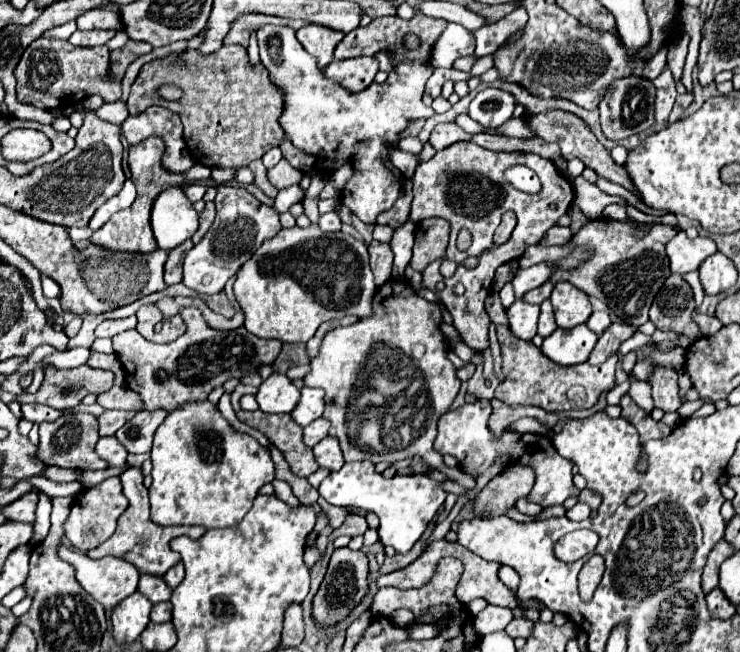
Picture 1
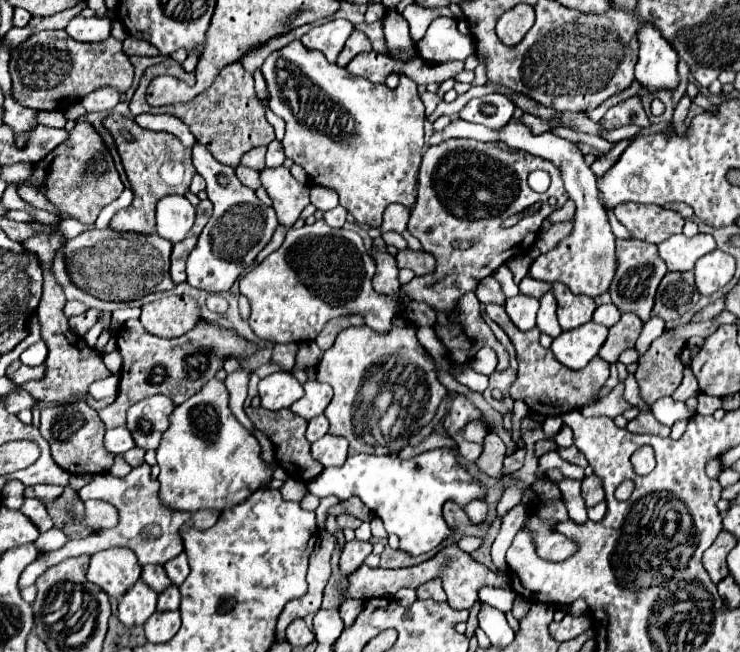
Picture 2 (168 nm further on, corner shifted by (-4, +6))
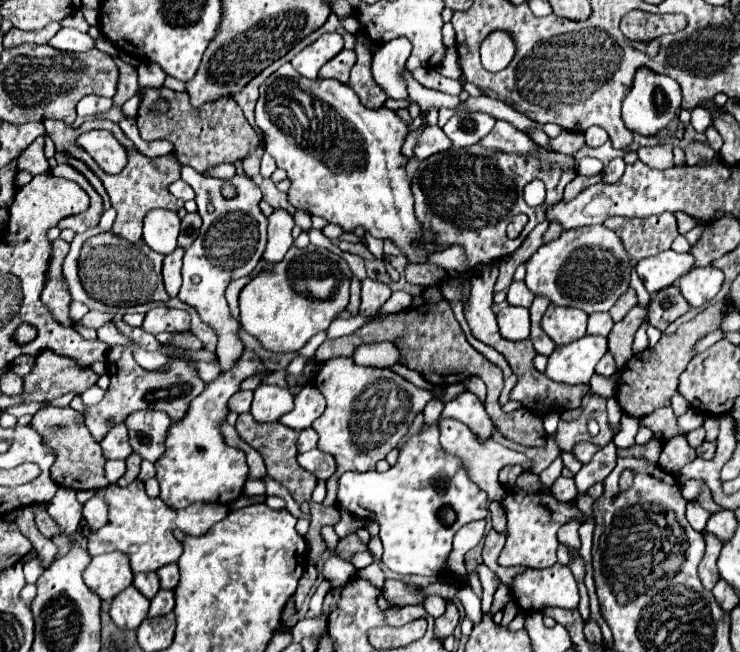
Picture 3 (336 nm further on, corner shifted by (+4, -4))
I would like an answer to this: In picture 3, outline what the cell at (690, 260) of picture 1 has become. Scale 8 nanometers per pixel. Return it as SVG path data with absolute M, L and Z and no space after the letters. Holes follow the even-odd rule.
M665 250L653 258L643 258L637 262L639 278L643 280L649 294L671 286L683 274L687 274L691 268L693 268L693 254L691 252L679 254L673 250Z

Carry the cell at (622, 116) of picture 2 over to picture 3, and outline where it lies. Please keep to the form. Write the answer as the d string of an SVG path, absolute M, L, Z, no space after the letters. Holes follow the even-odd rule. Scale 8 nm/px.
M593 126L593 128L589 128L589 130L585 132L585 138L587 138L587 146L597 148L597 146L601 146L601 144L607 142L607 132L605 132L603 128Z

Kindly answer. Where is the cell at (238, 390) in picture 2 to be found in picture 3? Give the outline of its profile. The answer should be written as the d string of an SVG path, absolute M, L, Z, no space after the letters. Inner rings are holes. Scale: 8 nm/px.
M183 166L181 178L195 190L195 202L199 206L199 214L203 218L203 226L195 242L185 250L183 256L183 284L179 290L179 300L197 308L203 322L211 324L213 330L219 336L217 344L217 358L223 372L233 368L237 358L243 352L243 344L237 336L239 322L231 318L229 306L225 300L225 288L235 278L251 274L251 270L257 266L265 252L267 244L267 218L259 210L261 190L255 186L255 182L247 176L235 176L231 180L231 186L235 186L237 194L233 198L225 198L221 194L221 188L227 180L203 176L197 170ZM213 200L215 210L207 210L207 202Z

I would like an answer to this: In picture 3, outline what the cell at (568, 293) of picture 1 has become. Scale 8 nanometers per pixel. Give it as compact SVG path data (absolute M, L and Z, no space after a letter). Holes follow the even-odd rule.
M551 304L541 320L541 326L557 346L563 346L585 336L587 314L581 312L579 308L565 308Z

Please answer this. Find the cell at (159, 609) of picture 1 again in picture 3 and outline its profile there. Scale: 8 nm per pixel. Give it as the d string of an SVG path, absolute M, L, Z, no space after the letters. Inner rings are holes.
M159 590L157 596L151 600L151 608L149 608L149 616L161 616L161 614L169 614L175 606L173 600L173 592L171 590Z

